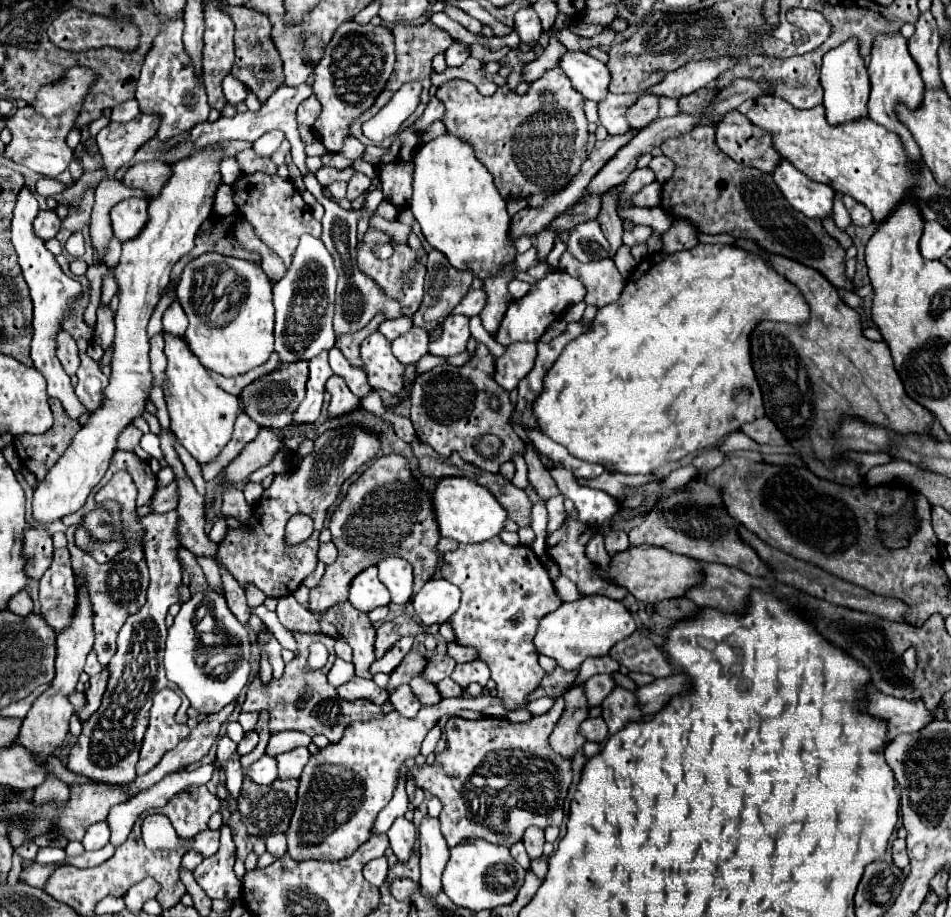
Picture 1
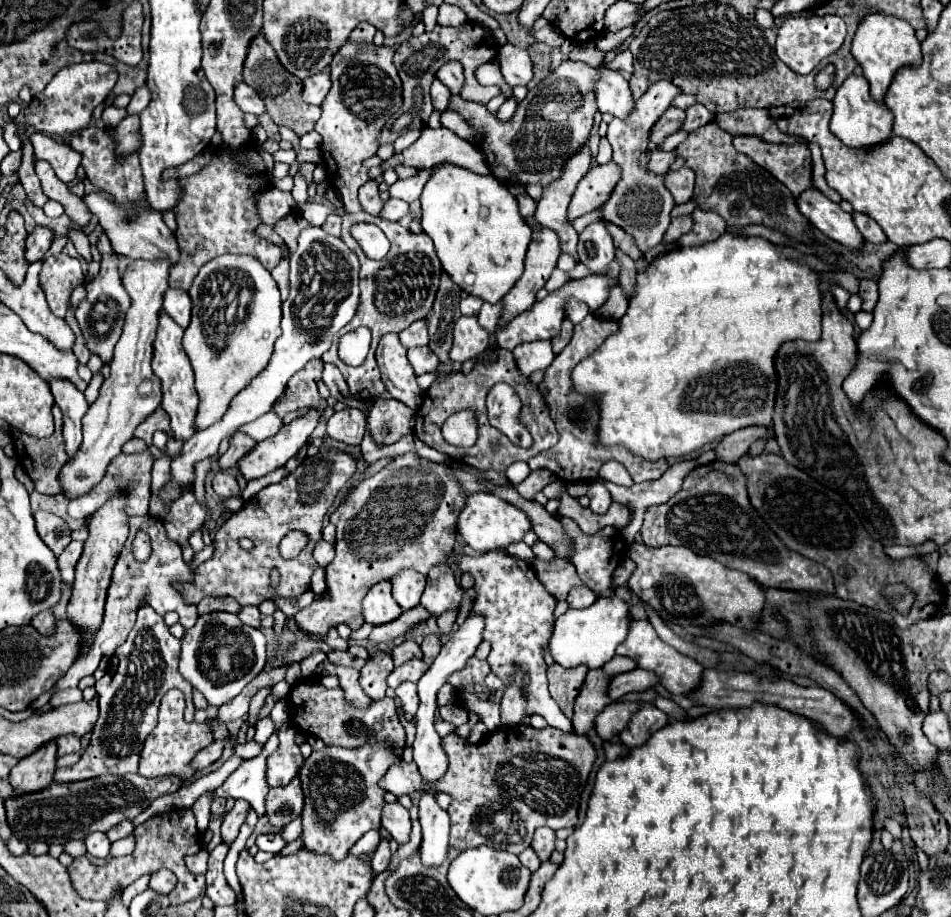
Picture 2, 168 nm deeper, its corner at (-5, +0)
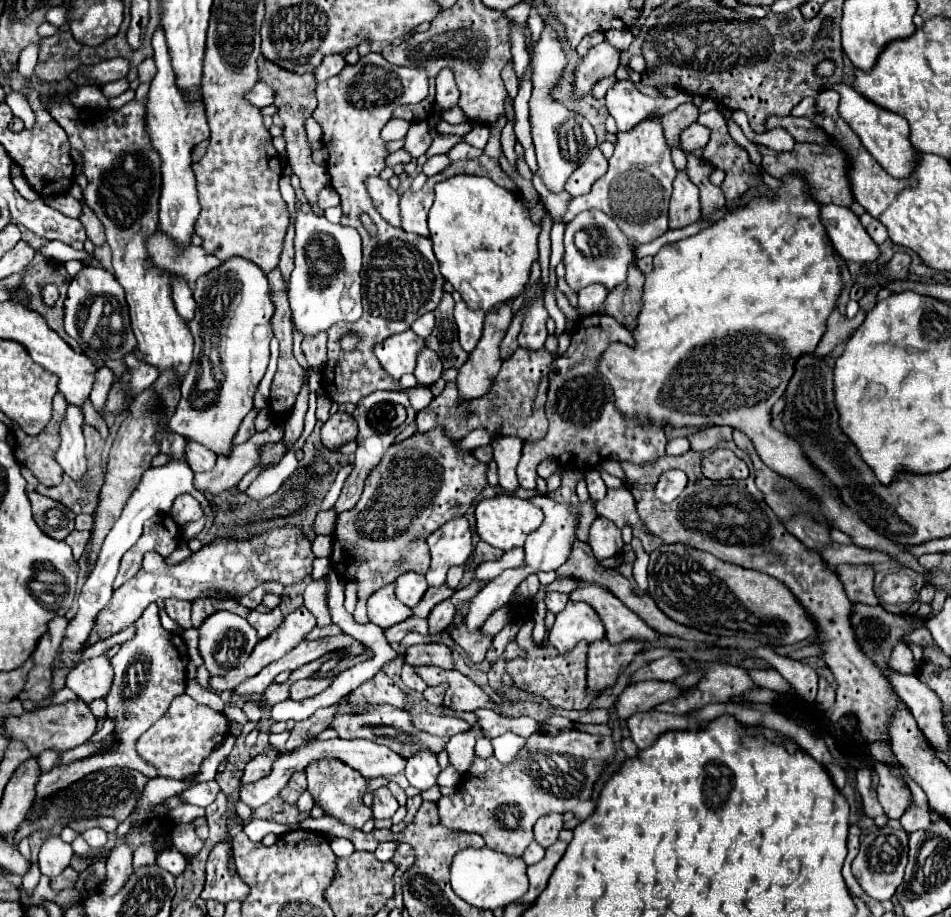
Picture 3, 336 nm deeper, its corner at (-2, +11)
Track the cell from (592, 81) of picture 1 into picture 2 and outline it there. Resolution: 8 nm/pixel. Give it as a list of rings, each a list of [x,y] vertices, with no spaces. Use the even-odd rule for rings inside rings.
[[[599,67],[599,71],[603,73],[599,85],[595,85],[599,111],[611,113],[613,117],[619,119],[627,119],[635,107],[635,99],[631,95],[629,83],[609,67]]]

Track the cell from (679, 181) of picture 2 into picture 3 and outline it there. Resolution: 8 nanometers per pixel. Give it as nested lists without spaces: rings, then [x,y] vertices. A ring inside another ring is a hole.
[[[680,170],[674,180],[670,198],[670,228],[684,228],[700,218],[698,188],[690,182],[686,170]]]

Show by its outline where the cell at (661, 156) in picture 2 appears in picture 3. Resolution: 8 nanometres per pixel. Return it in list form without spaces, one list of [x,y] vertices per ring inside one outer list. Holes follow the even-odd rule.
[[[694,122],[692,126],[688,126],[688,130],[684,130],[684,134],[680,134],[680,148],[684,152],[694,152],[698,148],[704,148],[708,138],[710,138],[710,130]]]

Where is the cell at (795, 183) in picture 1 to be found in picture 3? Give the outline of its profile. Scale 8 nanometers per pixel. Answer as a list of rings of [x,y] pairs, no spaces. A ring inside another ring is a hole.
[[[822,204],[820,220],[838,250],[840,256],[846,260],[856,262],[872,262],[878,258],[878,246],[868,238],[868,232],[860,224],[858,216],[844,206],[836,204]]]

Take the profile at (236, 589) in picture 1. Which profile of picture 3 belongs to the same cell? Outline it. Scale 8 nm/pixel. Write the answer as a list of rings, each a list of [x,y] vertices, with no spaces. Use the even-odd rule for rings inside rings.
[[[274,608],[270,612],[260,612],[260,610],[250,610],[248,618],[246,618],[256,630],[260,638],[266,638],[272,630],[276,630],[280,626],[280,622],[284,620],[280,608]]]

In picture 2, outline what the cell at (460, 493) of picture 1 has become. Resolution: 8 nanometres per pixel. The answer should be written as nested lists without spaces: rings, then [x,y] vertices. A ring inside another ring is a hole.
[[[473,493],[467,497],[467,507],[459,515],[457,529],[467,545],[477,551],[507,549],[511,543],[523,541],[523,535],[531,529],[531,519],[511,503],[489,493]]]

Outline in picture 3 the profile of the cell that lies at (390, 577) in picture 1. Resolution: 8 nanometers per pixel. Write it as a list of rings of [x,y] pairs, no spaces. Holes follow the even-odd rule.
[[[404,572],[404,574],[400,574],[400,578],[396,578],[394,586],[396,586],[398,600],[404,602],[410,608],[418,604],[418,600],[424,596],[424,592],[428,588],[426,578],[422,574],[416,574],[416,572]]]

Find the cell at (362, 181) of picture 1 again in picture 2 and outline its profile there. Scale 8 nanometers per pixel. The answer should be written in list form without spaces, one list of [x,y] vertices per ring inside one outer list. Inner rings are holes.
[[[375,179],[367,181],[367,185],[363,185],[363,187],[359,189],[359,201],[361,201],[363,209],[365,209],[369,215],[381,217],[381,211],[383,211],[383,205],[385,205],[385,203],[383,203],[381,197],[379,197],[379,185],[377,185]]]

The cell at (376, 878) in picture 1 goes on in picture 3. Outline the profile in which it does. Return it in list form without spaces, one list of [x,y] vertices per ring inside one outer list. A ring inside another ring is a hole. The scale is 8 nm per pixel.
[[[382,842],[374,854],[376,854],[378,860],[386,862],[386,860],[390,860],[394,856],[394,850],[396,850],[396,844],[394,842]]]

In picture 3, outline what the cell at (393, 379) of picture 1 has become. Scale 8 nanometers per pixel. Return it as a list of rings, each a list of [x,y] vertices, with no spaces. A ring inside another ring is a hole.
[[[404,330],[400,334],[392,334],[392,338],[386,338],[374,348],[374,352],[382,368],[392,378],[400,380],[404,374],[414,372],[416,356],[422,350],[422,346],[424,340],[420,336],[416,336],[412,330]]]

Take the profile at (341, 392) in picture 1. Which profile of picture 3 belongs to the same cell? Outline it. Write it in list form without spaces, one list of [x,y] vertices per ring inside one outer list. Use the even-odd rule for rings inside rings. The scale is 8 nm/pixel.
[[[336,412],[332,414],[324,424],[322,424],[322,442],[326,448],[334,450],[336,446],[344,444],[344,442],[350,442],[350,440],[356,440],[358,436],[358,426],[356,426],[356,420],[346,414],[346,412]]]

